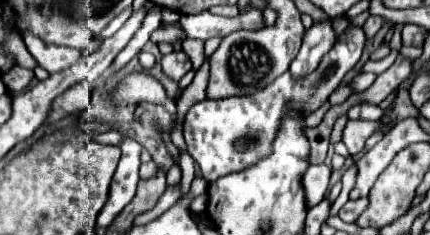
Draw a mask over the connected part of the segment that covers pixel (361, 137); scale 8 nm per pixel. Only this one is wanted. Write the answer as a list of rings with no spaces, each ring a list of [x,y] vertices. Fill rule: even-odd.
[[[348,120],[344,132],[342,132],[342,142],[346,144],[348,152],[354,156],[364,148],[364,142],[378,130],[392,130],[394,120],[382,122],[382,120]]]

